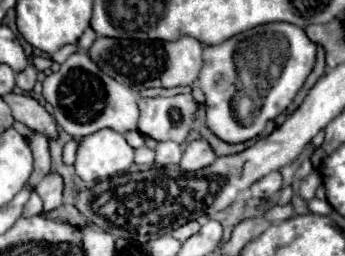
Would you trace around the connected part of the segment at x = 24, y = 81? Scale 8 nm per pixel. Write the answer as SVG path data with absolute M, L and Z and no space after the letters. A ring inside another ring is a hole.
M30 60L30 64L24 70L16 72L16 86L20 90L24 90L24 92L32 92L34 84L36 84L36 74L38 74L38 70L34 68L34 64Z

